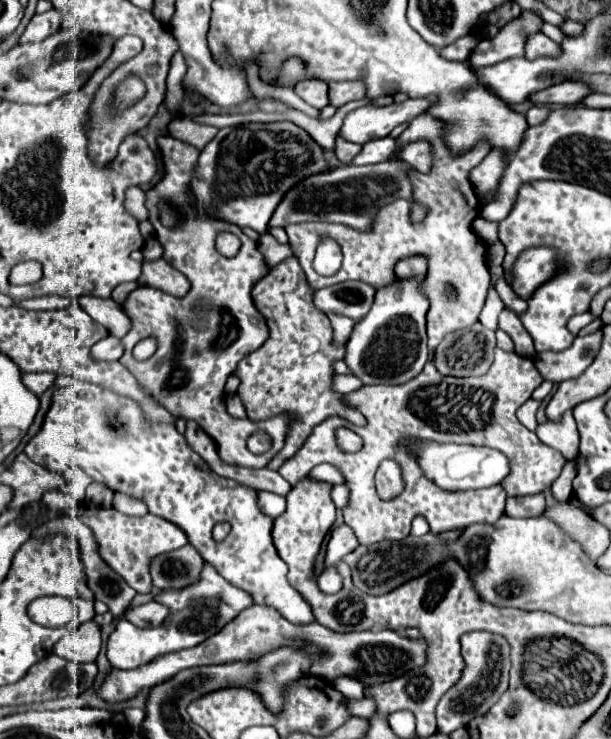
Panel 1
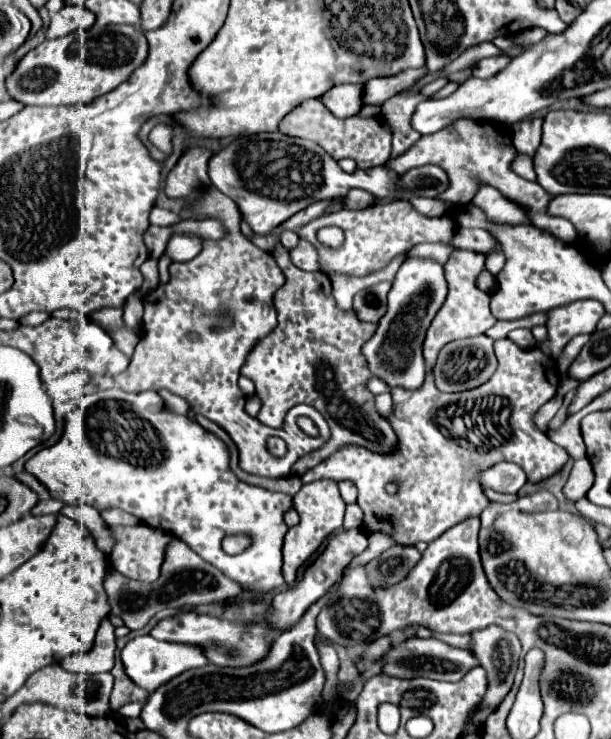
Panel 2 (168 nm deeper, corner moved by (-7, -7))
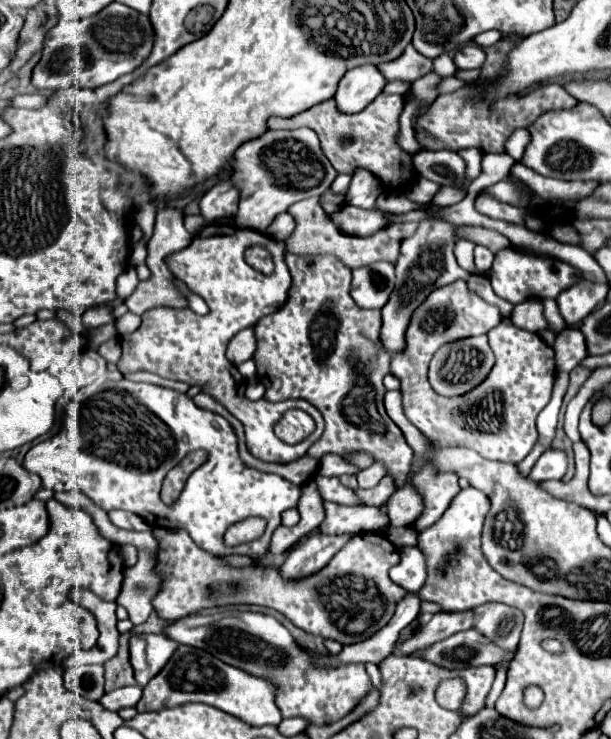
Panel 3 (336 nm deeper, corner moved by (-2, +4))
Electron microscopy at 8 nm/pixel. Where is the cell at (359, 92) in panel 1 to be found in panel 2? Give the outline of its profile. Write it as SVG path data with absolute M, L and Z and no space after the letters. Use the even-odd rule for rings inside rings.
M420 67L420 69L400 71L398 75L392 75L392 77L376 77L376 79L370 79L364 85L364 101L366 101L366 105L370 105L370 103L382 105L386 99L390 99L390 97L406 91L408 87L412 87L426 73L428 73L428 69L426 67Z

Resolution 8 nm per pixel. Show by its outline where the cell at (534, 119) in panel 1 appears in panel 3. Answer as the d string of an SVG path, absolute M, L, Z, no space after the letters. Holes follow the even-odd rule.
M517 128L517 130L511 134L511 138L507 140L507 144L505 144L507 154L509 154L513 160L521 160L521 158L523 158L523 152L525 152L525 148L527 148L527 144L529 144L529 138L531 138L531 134L529 134L527 128Z

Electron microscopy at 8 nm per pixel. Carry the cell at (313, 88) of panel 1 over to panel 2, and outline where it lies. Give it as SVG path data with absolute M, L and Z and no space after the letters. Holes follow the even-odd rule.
M336 85L322 97L322 103L340 119L354 117L364 107L364 85Z

